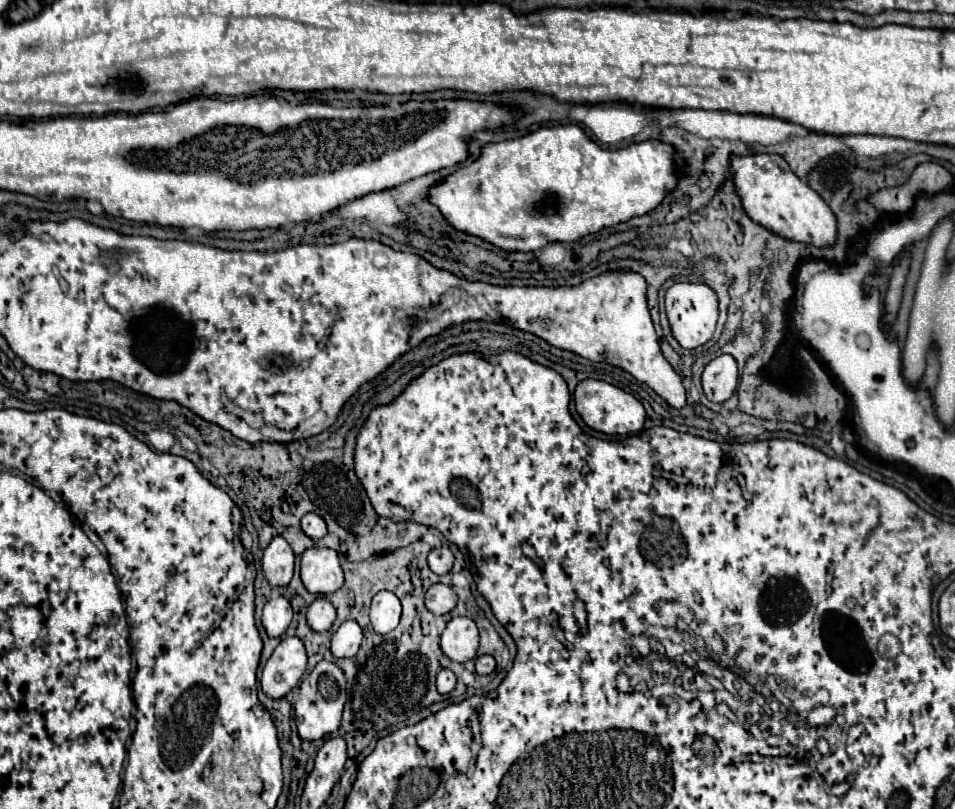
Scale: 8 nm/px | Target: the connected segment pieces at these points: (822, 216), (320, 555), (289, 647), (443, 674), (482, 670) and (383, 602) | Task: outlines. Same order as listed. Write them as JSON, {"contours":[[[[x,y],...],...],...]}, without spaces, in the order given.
{"contours":[[[[767,153],[733,157],[731,169],[743,209],[755,223],[789,241],[811,243],[815,247],[831,247],[831,243],[835,243],[835,213],[805,181],[801,181],[789,169],[783,157]]],[[[313,547],[301,557],[301,581],[313,595],[329,595],[343,585],[343,571],[333,549]]],[[[285,637],[273,655],[269,657],[263,675],[261,689],[271,699],[285,697],[293,687],[299,685],[301,675],[307,669],[307,655],[299,637]]],[[[449,669],[439,671],[439,675],[437,675],[437,691],[439,691],[441,695],[451,693],[451,691],[455,689],[455,683],[457,683],[457,677],[455,677],[453,671],[449,671]]],[[[481,655],[475,659],[475,669],[479,675],[489,675],[495,669],[495,659],[491,655]]],[[[379,591],[371,601],[371,625],[377,633],[385,635],[399,625],[401,603],[395,593]]]]}

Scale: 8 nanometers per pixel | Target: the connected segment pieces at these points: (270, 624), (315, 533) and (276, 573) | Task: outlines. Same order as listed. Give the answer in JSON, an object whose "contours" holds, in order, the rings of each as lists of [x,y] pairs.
{"contours":[[[[271,597],[263,607],[263,627],[269,637],[281,637],[293,619],[291,603],[285,597]]],[[[307,513],[303,519],[301,519],[301,529],[305,531],[305,535],[309,535],[313,541],[319,541],[321,537],[327,535],[327,525],[325,521],[315,515],[315,513]]],[[[275,537],[263,553],[263,573],[275,587],[285,587],[293,577],[293,551],[283,537]]]]}

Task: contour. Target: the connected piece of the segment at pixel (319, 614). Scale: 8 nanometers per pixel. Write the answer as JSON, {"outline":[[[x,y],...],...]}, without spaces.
{"outline":[[[325,597],[315,599],[307,611],[309,627],[317,633],[323,633],[323,631],[331,629],[333,621],[335,621],[335,607]]]}

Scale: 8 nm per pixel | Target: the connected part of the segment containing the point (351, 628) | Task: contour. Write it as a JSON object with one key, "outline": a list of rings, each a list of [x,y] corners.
{"outline":[[[345,621],[331,639],[331,653],[335,657],[355,657],[355,653],[359,651],[363,633],[361,627],[355,621]]]}

